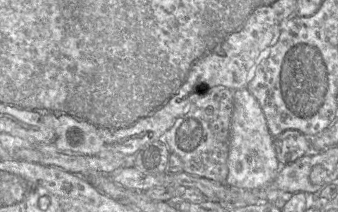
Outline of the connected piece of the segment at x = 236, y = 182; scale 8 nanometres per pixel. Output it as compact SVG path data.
M247 87L234 91L228 155L228 176L225 184L229 187L248 190L263 189L274 181L281 167L274 147L274 137L269 131L259 102Z

